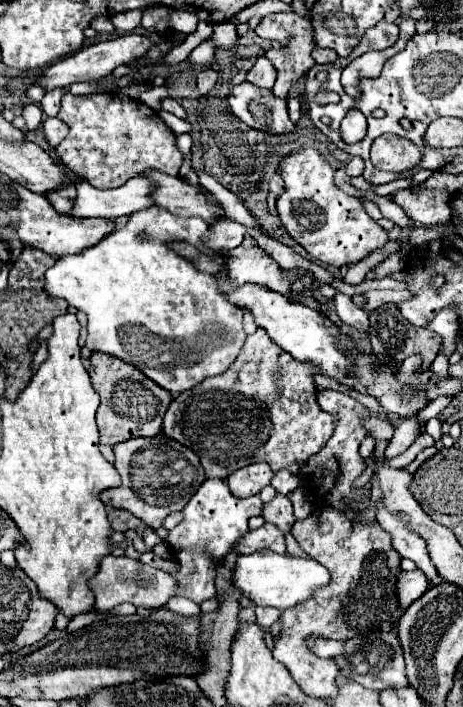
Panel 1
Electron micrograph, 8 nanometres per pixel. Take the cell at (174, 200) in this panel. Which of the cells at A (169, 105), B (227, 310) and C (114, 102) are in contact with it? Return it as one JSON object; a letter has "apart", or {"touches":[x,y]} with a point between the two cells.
{"A":"apart","B":{"touches":[181,216]},"C":{"touches":[160,171]}}

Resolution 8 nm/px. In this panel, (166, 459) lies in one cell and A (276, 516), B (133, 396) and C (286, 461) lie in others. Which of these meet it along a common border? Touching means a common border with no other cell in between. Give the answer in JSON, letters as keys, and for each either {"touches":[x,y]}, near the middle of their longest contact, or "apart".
{"A":"apart","B":{"touches":[137,437]},"C":{"touches":[189,449]}}

